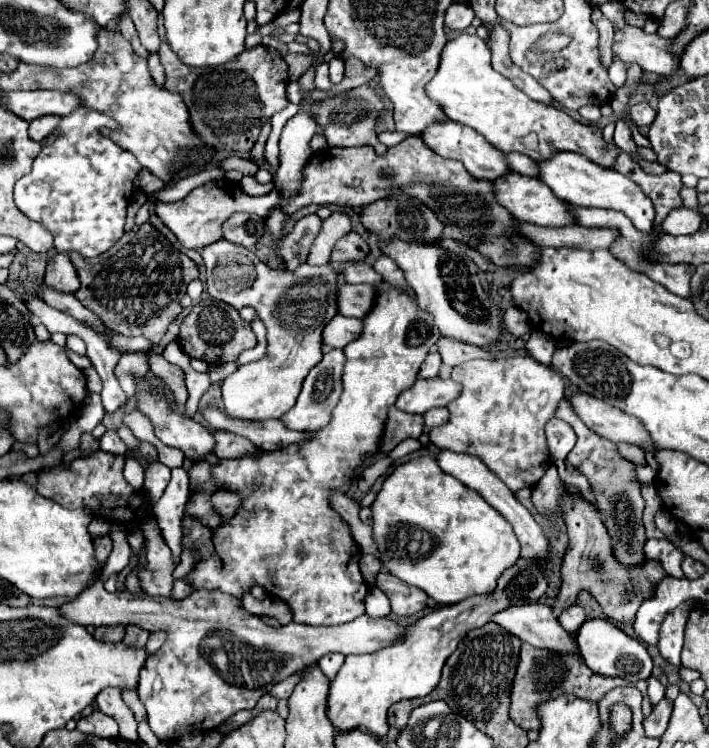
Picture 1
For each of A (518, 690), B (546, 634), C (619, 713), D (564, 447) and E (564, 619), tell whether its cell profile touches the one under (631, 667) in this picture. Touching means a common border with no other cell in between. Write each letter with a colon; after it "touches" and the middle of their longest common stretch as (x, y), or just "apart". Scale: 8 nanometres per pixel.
A: touches (611, 676)
B: touches (578, 647)
C: apart
D: apart
E: touches (580, 626)

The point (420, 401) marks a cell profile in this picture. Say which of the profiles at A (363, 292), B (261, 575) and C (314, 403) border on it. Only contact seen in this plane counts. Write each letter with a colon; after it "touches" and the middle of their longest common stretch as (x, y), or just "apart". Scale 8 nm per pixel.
A: apart
B: touches (403, 390)
C: apart

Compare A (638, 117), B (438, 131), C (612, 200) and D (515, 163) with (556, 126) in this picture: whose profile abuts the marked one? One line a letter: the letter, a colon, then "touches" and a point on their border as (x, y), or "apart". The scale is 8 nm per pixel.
A: apart
B: touches (477, 132)
C: touches (579, 154)
D: touches (521, 152)

